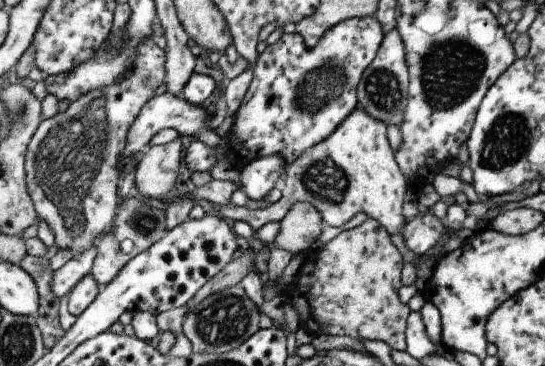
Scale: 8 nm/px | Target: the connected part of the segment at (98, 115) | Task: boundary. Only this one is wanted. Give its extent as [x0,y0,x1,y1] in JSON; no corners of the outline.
[24,34,165,258]

